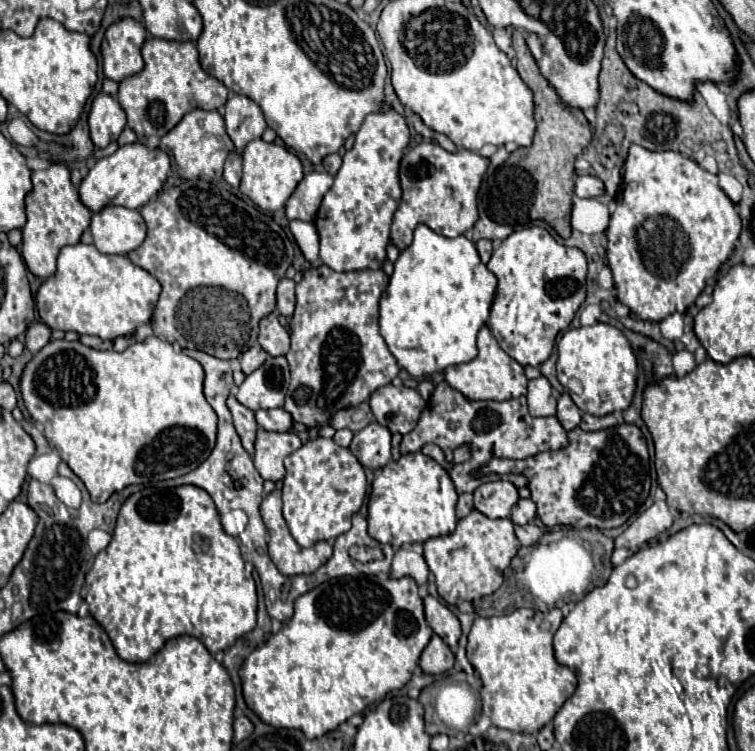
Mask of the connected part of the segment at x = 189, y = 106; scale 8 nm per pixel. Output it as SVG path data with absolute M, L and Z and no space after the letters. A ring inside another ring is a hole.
M148 36L140 52L144 58L142 72L124 78L118 86L118 102L124 108L128 116L128 126L136 132L136 136L164 136L190 110L218 110L224 106L228 98L228 88L220 80L210 78L202 72L194 42Z

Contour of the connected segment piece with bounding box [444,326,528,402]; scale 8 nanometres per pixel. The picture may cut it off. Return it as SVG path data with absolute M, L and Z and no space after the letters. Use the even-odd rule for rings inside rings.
M482 326L478 332L478 356L466 364L456 364L448 366L444 370L444 380L454 388L460 390L466 398L472 400L508 400L508 398L518 398L526 394L526 384L528 378L524 376L524 368L510 358L496 342L488 326Z

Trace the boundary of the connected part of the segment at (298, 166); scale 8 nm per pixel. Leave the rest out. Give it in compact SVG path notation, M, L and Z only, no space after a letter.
M256 138L256 140L248 142L248 146L242 152L242 162L244 162L244 174L242 174L240 190L254 204L258 204L260 208L270 210L270 212L284 208L284 204L290 198L290 194L294 192L296 184L304 176L302 162L294 152L290 152L288 148L284 148L280 144L264 142L262 138Z

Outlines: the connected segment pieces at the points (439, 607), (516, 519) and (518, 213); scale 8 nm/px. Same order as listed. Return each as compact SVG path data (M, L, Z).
M424 596L424 614L426 614L426 622L428 626L452 648L452 652L458 646L458 638L460 638L460 622L458 618L436 598L432 596Z
M518 500L516 506L512 508L512 514L510 514L510 520L520 526L532 522L534 518L536 518L536 504L532 500Z
M514 30L512 48L516 52L516 70L526 86L534 92L536 134L532 146L514 150L502 166L492 166L490 172L484 176L484 180L488 180L496 172L488 182L482 182L482 186L488 186L488 190L484 190L488 198L478 198L479 217L472 228L473 241L477 242L482 238L504 240L516 230L524 228L528 220L542 218L558 232L560 238L570 238L574 160L590 144L592 130L582 110L564 104L556 90L540 74L536 60L524 42L522 30Z

